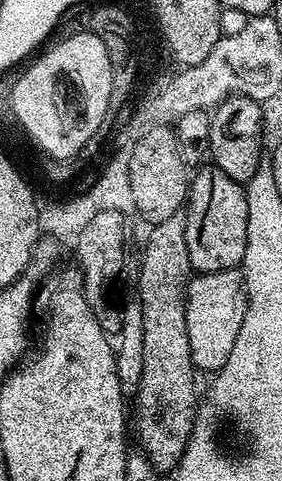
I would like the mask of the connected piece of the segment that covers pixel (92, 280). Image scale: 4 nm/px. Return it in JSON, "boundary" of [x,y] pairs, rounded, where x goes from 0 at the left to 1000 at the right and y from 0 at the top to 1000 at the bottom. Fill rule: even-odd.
{"boundary":[[[426,435],[372,437],[330,449],[309,474],[266,497],[273,509],[273,545],[287,565],[287,590],[301,605],[301,622],[351,665],[351,682],[390,699],[429,692],[433,638],[415,638],[415,611],[401,601],[415,595],[415,576],[429,570],[429,551],[443,545],[443,453]]]}

